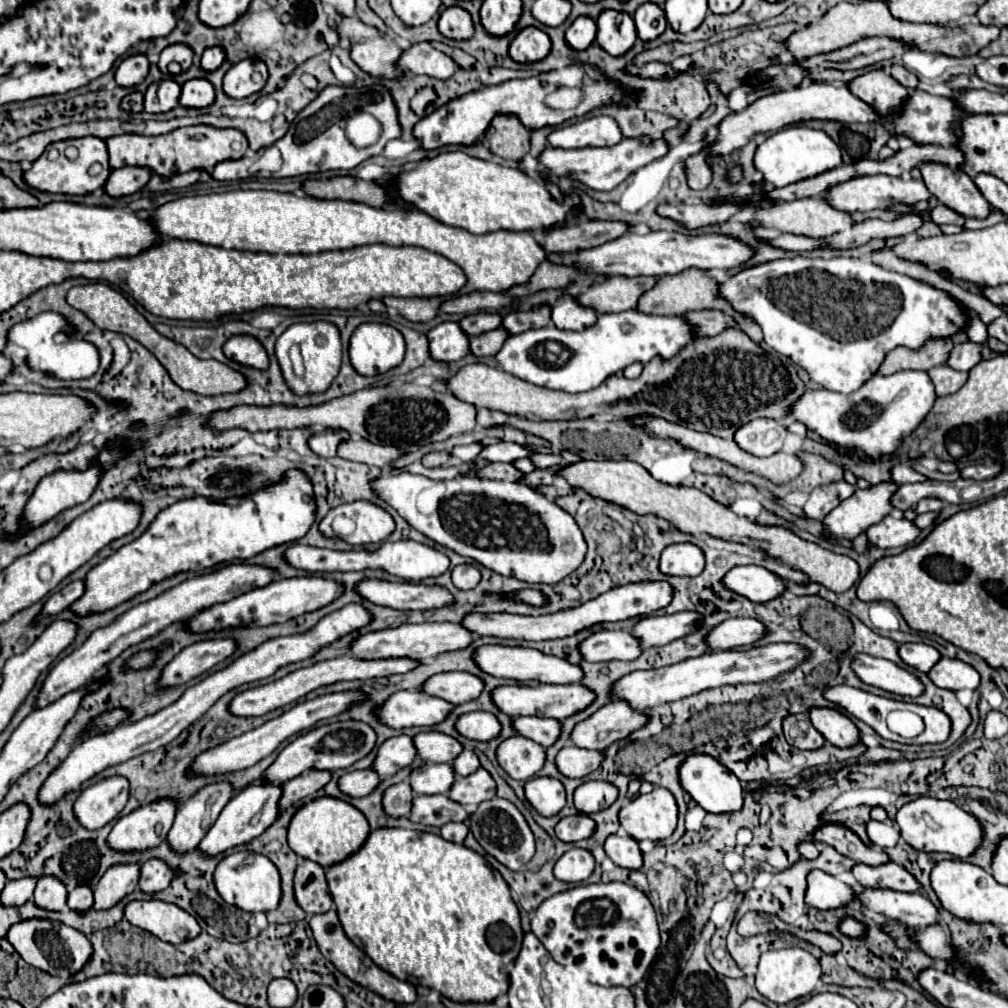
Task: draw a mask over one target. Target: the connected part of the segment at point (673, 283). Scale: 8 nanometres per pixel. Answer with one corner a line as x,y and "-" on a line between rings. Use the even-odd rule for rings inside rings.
686,269
676,275
658,277
656,285
652,289
644,291
636,305
636,311
648,313
648,315
682,315
686,311
702,311
702,309
718,309
718,311
730,315
748,337
758,344
762,342
763,333
760,326
754,321
746,321
746,317
742,317
740,313
734,313
734,309
730,309
730,305
726,305
726,301
722,301
718,297
718,283
708,279
704,275
704,271
700,271
700,269

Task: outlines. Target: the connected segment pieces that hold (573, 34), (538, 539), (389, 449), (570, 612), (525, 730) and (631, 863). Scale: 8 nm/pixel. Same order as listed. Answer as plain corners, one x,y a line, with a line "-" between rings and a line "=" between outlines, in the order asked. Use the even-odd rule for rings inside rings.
578,17
566,31
566,41
574,49
588,49
596,37
596,23
590,17
=
400,473
372,479
370,489
428,539
456,551
458,555
472,557
480,565
506,577
514,577
526,583
558,583
574,573
586,555
586,543
574,517
548,501
544,495
536,493
536,489
522,483
478,479
474,475
464,475
450,481
432,481
422,475
=
352,437
344,439
336,451
338,451
338,457
342,459
360,461
374,467
386,467
404,455
404,451
394,445
376,445
372,441
352,439
=
644,581
644,583
630,583
624,587
610,589
602,593
600,597
588,601
586,605
580,605
578,609
564,609
554,615
540,615
540,617
528,617
528,615
508,615
508,613
470,613
466,615
460,625
476,635
496,635
496,637
510,637
510,639
526,639
526,641
544,641
544,639
558,639
574,635
586,627
592,627
602,621
622,621
636,615
650,615
662,607
666,607
672,601
672,589
666,581
=
514,717
512,727
518,735
536,741
542,747
550,747
560,735
560,721
544,717
=
614,833
604,843
606,855
624,869
640,869
642,867
642,853
638,849
638,841
634,841
626,833

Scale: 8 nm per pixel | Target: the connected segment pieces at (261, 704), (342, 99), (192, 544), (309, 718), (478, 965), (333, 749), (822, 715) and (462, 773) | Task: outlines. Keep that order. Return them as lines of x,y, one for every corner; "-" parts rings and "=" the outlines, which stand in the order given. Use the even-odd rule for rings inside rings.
342,655
336,659
328,659
328,661
320,661
314,663
310,667
298,669
274,683
268,685
260,685
260,687
252,687
246,689
242,693
238,693
230,703
228,703
228,711
236,717
258,717
264,715
268,711
274,711
278,707
284,707
288,703
298,701
300,697
304,697
306,693
322,687
322,685
332,685
338,681
352,681
352,679
374,679
374,677
386,677
386,675
394,675
394,673
408,673
410,669
414,669
418,665
418,661
402,661
402,659
394,659
394,661
362,661
350,655
=
374,83
372,87
328,85
322,91
318,91
316,99
312,99
290,123
290,129
286,131
286,135
276,141
284,159
282,169
276,171
276,177
296,177
296,175
318,173
328,169
354,169
362,161
370,159
372,155
378,155
384,149
384,145
390,139
398,139
400,133
402,133
402,127
398,121
396,103
390,91
382,83
-
354,111
370,111
380,121
382,135
374,145
358,149
348,141
344,129
346,129
346,119
=
292,469
288,471
288,479
276,483
268,489
262,489
254,495
246,497
230,497
224,501
210,501
206,497
194,497
178,501
156,515
150,527
132,543
120,547
102,563
92,567
84,577
84,595
70,605
70,611
76,617
88,617
94,613
104,613
124,601
130,601
134,595
150,589
154,583
160,583
182,571
202,571
214,565
232,561
232,559
250,559
264,549
298,541
306,535
310,525
314,523
314,495
310,489
310,481
306,473
=
344,691
344,693
330,693
330,695
322,695
322,697
316,697
312,701
304,701
304,703
298,703
294,705
292,709
288,709
286,713
282,713
280,717
272,719
272,721
266,721
264,725
248,731
248,733
242,733
230,741
224,741
222,745
216,745
208,751
202,751
194,757
190,769
188,769
188,775
204,775
204,777
210,777
210,775
226,775
226,773
234,773
234,771
242,771
246,767
252,767
256,765
260,759
268,757
284,739
292,737
292,735
298,735
302,731
308,731
316,725
316,721
322,721
322,719
328,719
328,717
334,717
342,711
346,711
354,701
364,701
366,695
362,691
=
376,829
360,851
328,867
326,879
346,935
380,969
400,981
436,989
458,1003
490,1003
506,995
508,965
512,965
520,953
524,931
508,883
502,875
500,883
496,883
486,859
476,851
432,833
-
494,925
496,933
490,933
=
340,721
340,723
330,723
316,727
304,735
298,735
292,743
288,743
274,763
264,771
262,783
268,785
284,785
286,781
306,773
308,769
320,769
320,771
336,771
336,769
346,769
354,761
362,759
364,755
370,753
370,749
376,745
376,733
360,721
=
812,707
810,721
824,735
824,739
836,747
850,747
850,745
858,743
858,729
838,709
=
464,747
462,753
452,761
452,769
454,769
456,777
466,777
466,773
474,773
474,769
478,769
478,767
480,767
480,761
474,755
474,751
468,747

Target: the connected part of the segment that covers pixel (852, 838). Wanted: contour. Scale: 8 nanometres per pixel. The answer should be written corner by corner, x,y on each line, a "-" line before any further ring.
822,823
814,831
814,841
824,841
832,845
838,853
854,859
856,863
862,861
866,865
882,865
890,861
890,857
882,849
870,849
854,831
840,823

